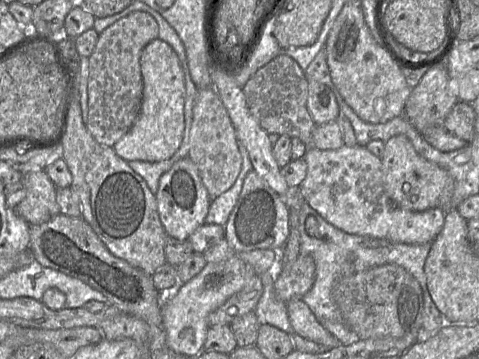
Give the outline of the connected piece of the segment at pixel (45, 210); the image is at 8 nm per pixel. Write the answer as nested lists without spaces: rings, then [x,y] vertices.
[[[45,171],[28,172],[22,175],[26,195],[16,206],[16,213],[29,225],[44,223],[60,214],[56,202],[56,186]]]

